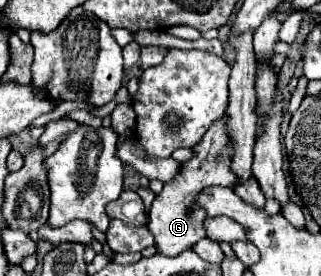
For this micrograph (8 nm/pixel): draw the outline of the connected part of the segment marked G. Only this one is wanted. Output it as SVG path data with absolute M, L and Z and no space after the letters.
M224 119L214 123L206 137L202 137L202 141L194 147L196 157L192 161L182 163L180 173L164 183L164 189L156 195L156 199L152 201L150 207L150 223L148 229L156 239L156 249L158 253L164 255L178 255L186 249L190 249L196 241L206 237L206 231L202 227L206 211L198 209L192 201L194 197L204 189L204 187L212 187L212 185L222 185L228 187L236 181L236 175L230 171L230 161L232 161L232 147L230 141L226 137L226 129L224 129Z

